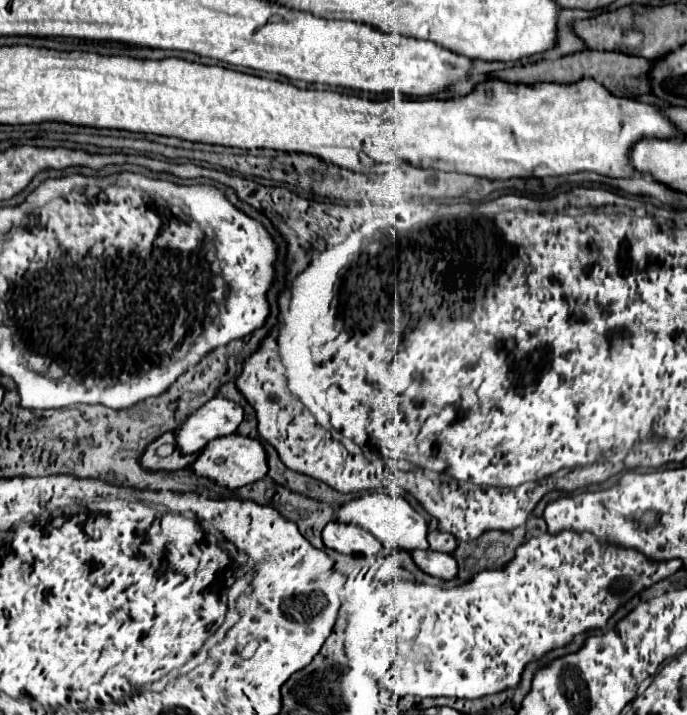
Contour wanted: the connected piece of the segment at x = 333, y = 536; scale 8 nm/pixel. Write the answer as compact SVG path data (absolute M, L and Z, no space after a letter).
M332 520L324 528L322 540L326 548L352 556L372 556L378 554L382 548L382 544L374 536L370 536L364 528L358 528L354 524L342 524L336 520Z

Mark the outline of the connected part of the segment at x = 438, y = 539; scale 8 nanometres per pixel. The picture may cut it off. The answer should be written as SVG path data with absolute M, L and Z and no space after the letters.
M432 530L428 534L428 544L432 550L438 550L438 552L452 552L456 548L456 538L450 534L450 532L442 532L442 530Z

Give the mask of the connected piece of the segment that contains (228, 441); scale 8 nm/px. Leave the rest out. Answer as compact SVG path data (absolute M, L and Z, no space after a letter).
M230 434L230 436L224 436L224 438L212 440L200 452L198 460L192 464L192 470L198 476L212 478L226 488L240 488L244 484L250 484L252 480L264 478L268 474L268 460L266 460L266 452L264 452L260 440L246 438L246 436L240 436L240 434Z

